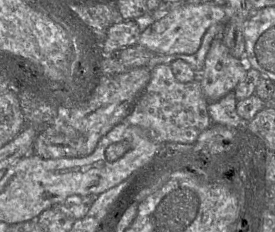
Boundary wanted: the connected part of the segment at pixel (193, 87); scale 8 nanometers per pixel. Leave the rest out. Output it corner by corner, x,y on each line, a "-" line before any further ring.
169,64
151,69
151,78
125,118
127,123
145,130
153,142
194,144
199,135
212,125
208,101
197,79
182,83
174,77

